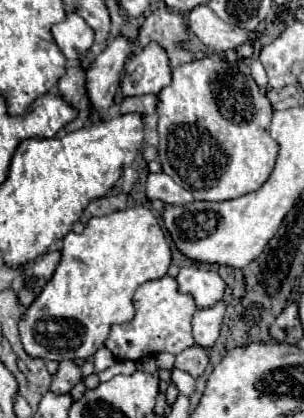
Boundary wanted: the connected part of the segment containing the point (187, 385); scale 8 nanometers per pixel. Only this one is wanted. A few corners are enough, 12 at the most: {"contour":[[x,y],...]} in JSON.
{"contour":[[175,368],[171,380],[185,396],[195,392],[191,374]]}

